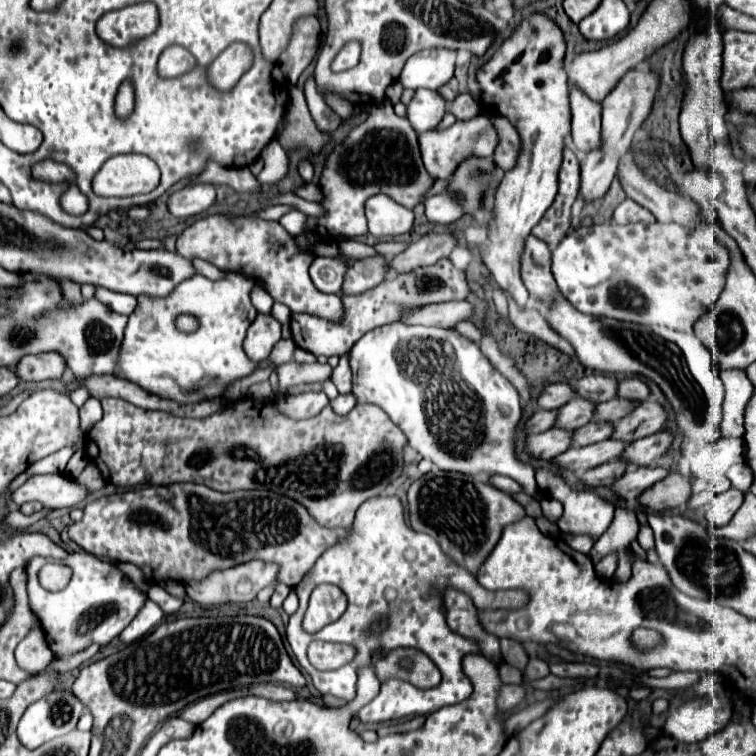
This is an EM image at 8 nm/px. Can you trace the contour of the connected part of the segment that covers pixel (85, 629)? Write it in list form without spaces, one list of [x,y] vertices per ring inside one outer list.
[[[83,550],[71,552],[61,564],[67,564],[73,568],[71,582],[61,592],[47,592],[39,584],[39,570],[47,562],[59,562],[53,558],[35,556],[27,562],[27,594],[29,594],[29,606],[33,614],[39,618],[41,628],[45,632],[45,640],[53,652],[55,658],[65,658],[71,654],[77,654],[91,644],[105,646],[115,636],[121,634],[121,630],[135,618],[135,614],[141,610],[141,606],[147,600],[147,594],[135,588],[135,584],[123,576],[109,560],[99,560]]]

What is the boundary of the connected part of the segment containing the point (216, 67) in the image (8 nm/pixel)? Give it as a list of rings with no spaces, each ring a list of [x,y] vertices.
[[[235,42],[211,64],[209,80],[219,90],[231,90],[245,70],[249,70],[249,46]]]

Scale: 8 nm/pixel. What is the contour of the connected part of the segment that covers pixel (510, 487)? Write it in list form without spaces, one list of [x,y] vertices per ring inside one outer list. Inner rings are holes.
[[[481,476],[481,478],[483,478],[483,480],[487,480],[489,484],[497,486],[497,488],[499,488],[499,490],[503,490],[503,492],[509,492],[509,494],[521,492],[519,484],[517,484],[517,482],[513,482],[511,478],[507,478],[507,476]]]

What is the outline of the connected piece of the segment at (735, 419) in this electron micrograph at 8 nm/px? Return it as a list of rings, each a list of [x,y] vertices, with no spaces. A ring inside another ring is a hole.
[[[727,370],[721,372],[721,380],[725,384],[725,404],[723,404],[723,422],[721,422],[721,432],[725,438],[743,438],[743,414],[745,414],[745,404],[749,402],[751,396],[751,384],[745,372],[735,372]]]

